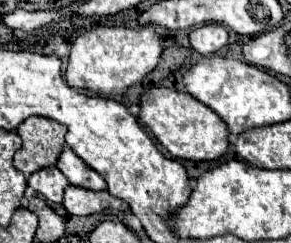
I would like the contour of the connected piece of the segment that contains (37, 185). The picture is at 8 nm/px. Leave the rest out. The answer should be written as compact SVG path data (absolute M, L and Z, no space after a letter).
M45 167L45 169L35 171L33 175L29 175L27 185L33 191L37 191L39 195L43 195L47 201L61 203L63 201L63 191L69 185L69 181L57 167Z

